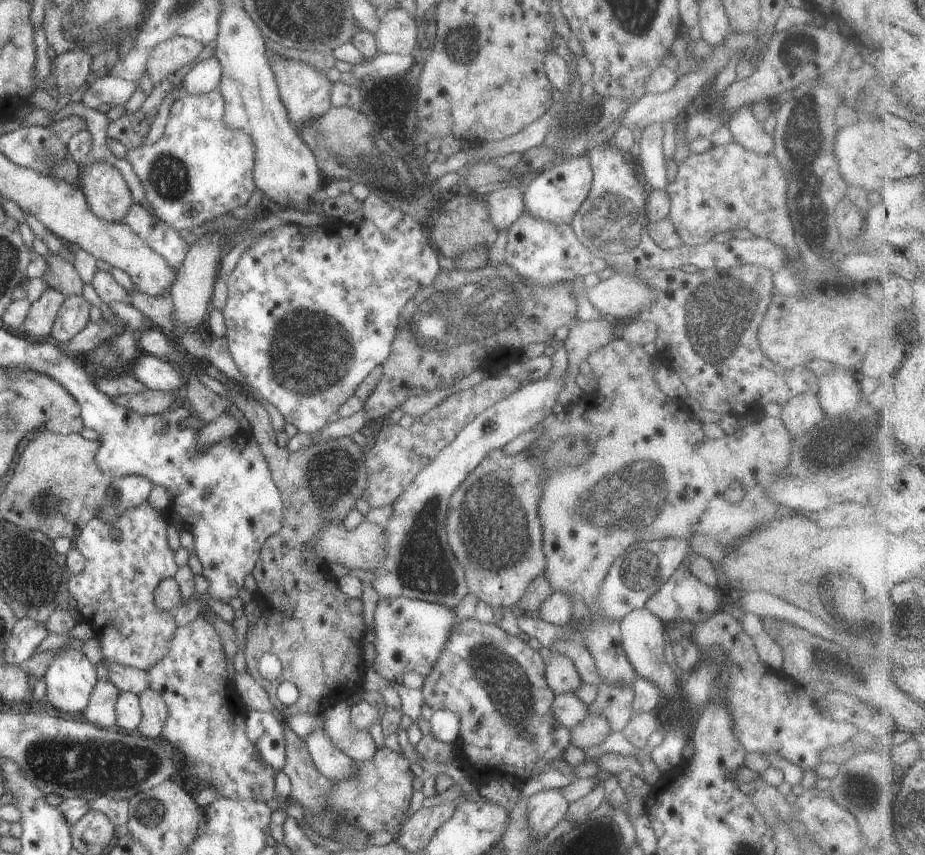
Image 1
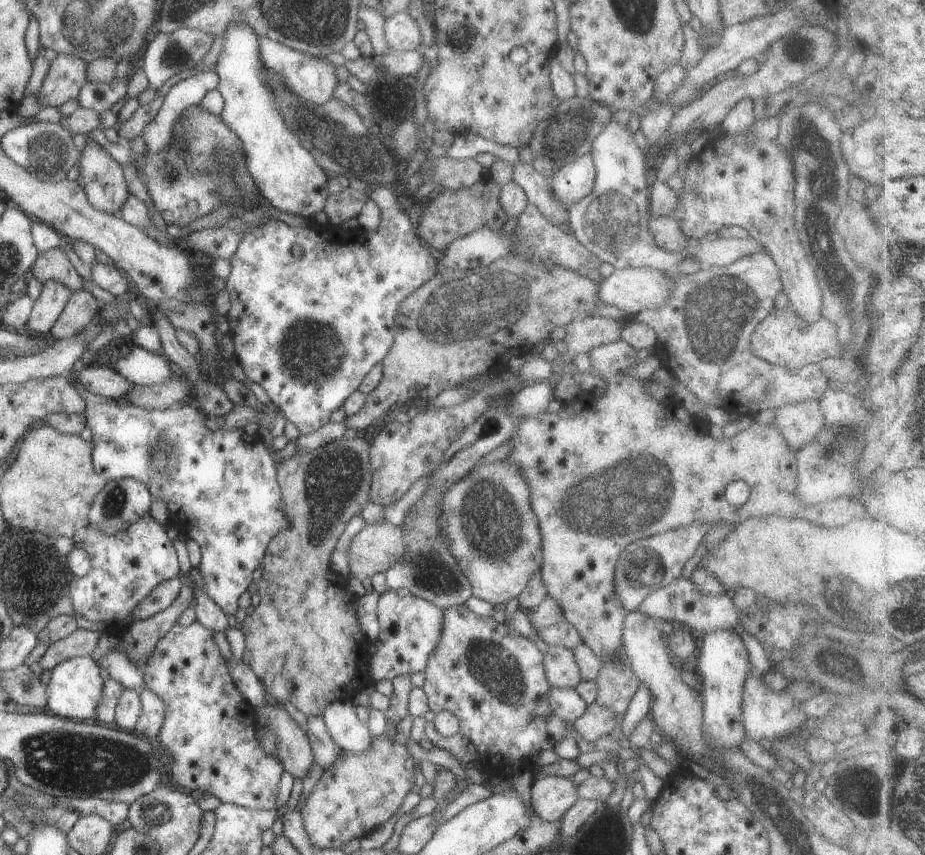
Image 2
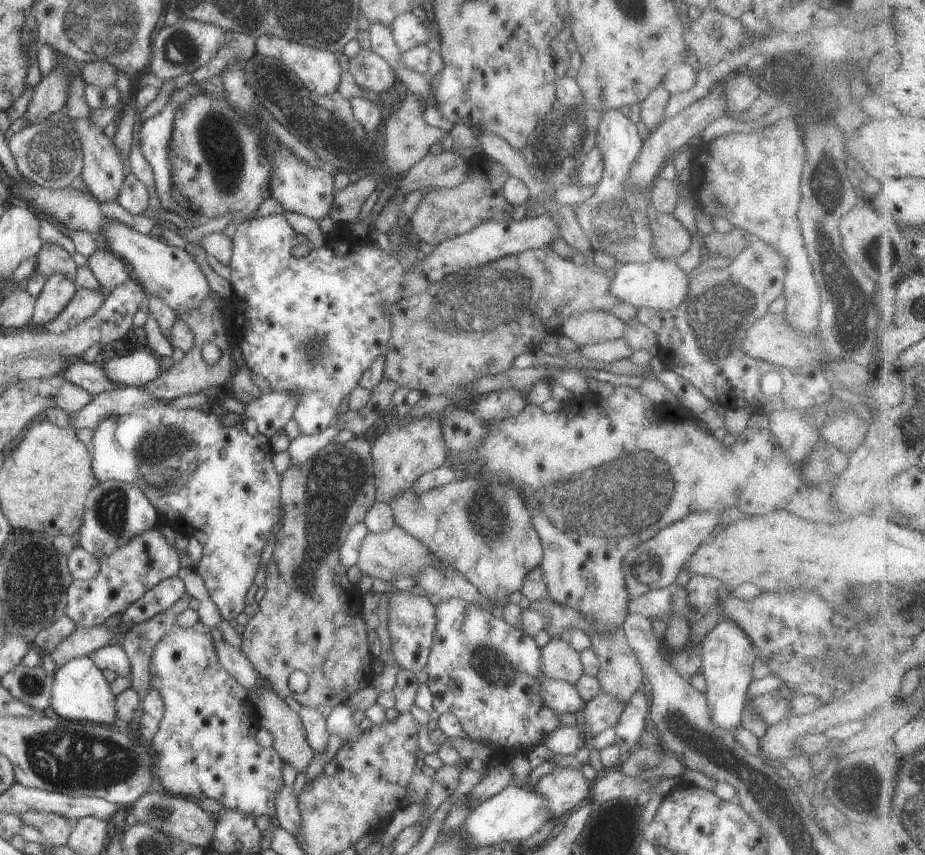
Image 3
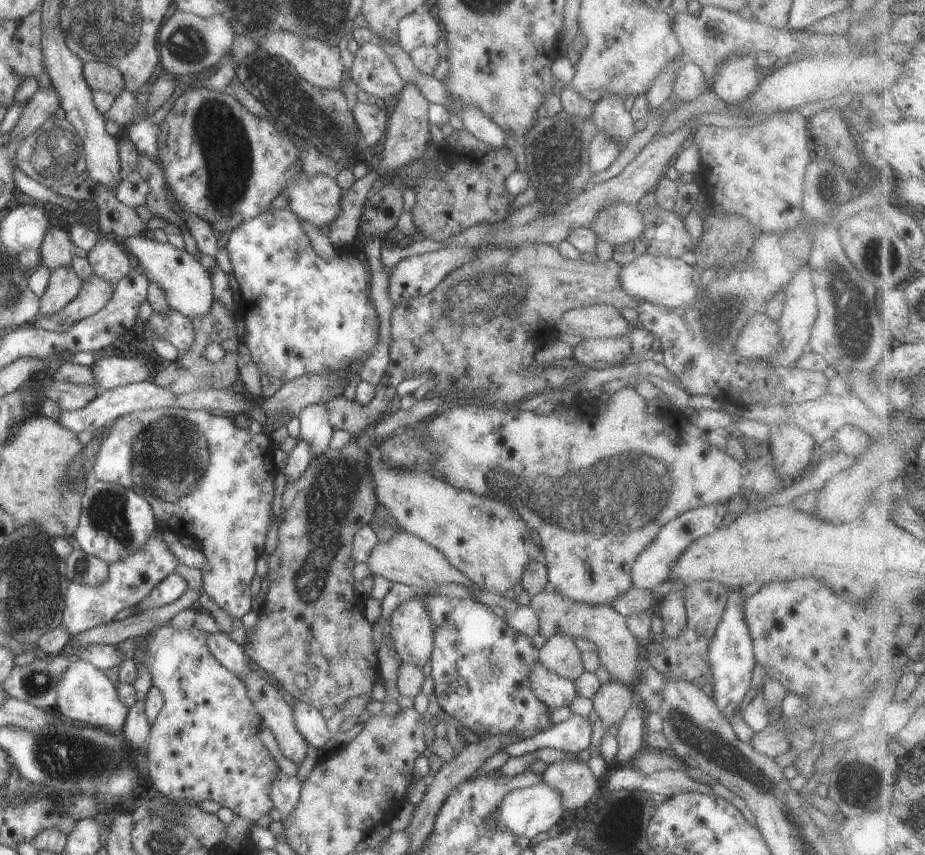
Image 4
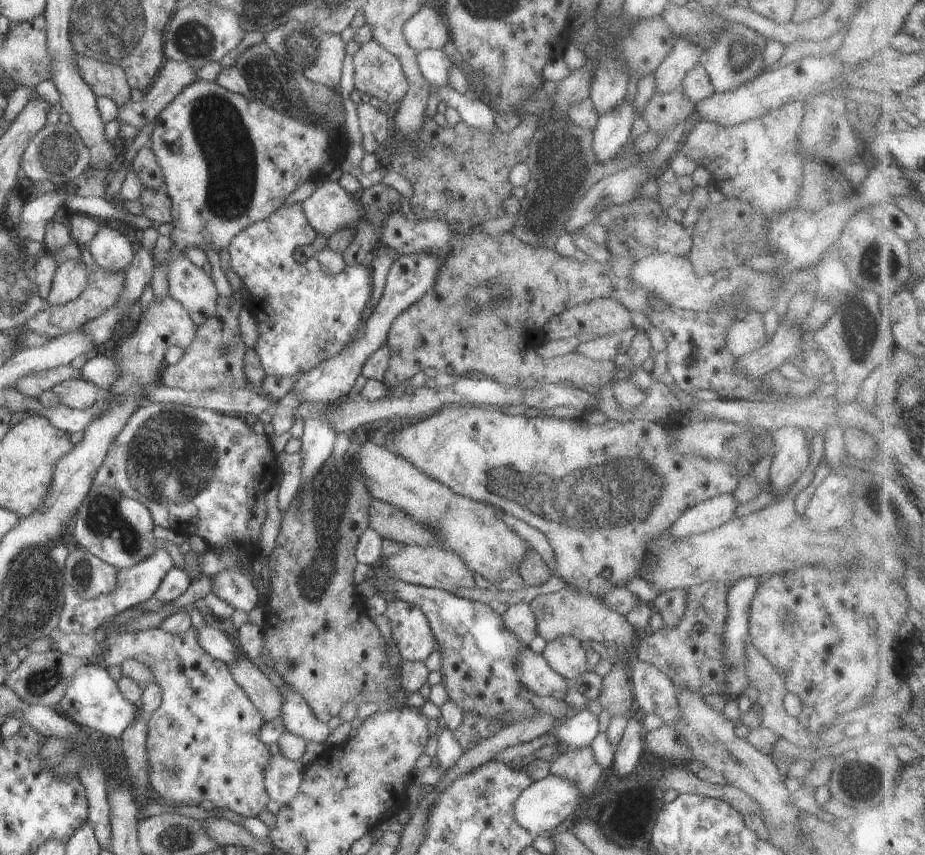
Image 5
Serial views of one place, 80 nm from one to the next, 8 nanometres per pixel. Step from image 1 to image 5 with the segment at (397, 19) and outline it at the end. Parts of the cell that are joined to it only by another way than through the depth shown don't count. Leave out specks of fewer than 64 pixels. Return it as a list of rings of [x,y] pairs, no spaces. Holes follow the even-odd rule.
[[[424,5],[403,23],[402,33],[406,44],[415,51],[441,49],[449,39],[443,18],[433,8]]]

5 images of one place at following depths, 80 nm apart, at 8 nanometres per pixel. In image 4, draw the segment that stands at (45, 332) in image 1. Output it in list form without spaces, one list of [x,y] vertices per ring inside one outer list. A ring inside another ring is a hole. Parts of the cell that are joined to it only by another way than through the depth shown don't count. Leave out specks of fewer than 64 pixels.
[[[58,266],[50,272],[48,285],[40,296],[37,315],[53,314],[63,308],[80,289],[82,281],[79,280],[71,266]]]

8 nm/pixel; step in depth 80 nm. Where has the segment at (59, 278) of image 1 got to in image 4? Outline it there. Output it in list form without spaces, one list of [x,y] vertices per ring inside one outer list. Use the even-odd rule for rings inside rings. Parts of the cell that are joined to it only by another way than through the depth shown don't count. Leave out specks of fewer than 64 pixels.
[[[46,226],[44,239],[39,248],[39,262],[50,272],[58,266],[71,266],[72,248],[67,232],[55,226]]]

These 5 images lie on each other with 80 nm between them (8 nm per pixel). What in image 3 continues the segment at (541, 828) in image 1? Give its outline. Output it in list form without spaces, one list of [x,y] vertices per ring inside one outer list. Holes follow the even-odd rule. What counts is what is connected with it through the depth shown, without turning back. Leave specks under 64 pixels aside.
[[[556,766],[550,773],[539,777],[533,790],[547,800],[548,813],[552,819],[571,812],[586,801],[592,783],[581,775],[578,768]]]

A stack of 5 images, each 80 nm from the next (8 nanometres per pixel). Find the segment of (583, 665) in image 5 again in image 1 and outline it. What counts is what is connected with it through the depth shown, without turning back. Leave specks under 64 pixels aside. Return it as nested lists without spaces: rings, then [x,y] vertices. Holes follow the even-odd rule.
[[[553,653],[544,663],[544,679],[555,695],[573,693],[581,684],[579,673],[566,655]]]

